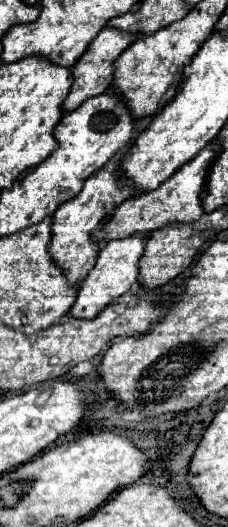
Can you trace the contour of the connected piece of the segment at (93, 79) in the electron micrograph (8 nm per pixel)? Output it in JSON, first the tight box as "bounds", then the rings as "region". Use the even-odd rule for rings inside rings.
{"bounds":[62,29,136,111],"region":[[[102,29],[98,33],[98,37],[88,45],[88,49],[84,51],[84,55],[76,61],[76,65],[72,67],[72,87],[68,97],[62,103],[62,111],[72,111],[76,107],[80,107],[80,103],[84,103],[84,99],[92,99],[92,95],[100,95],[104,91],[110,89],[112,83],[112,75],[114,75],[114,61],[120,57],[120,53],[134,41],[136,37],[130,33],[120,33],[116,29]]]}

